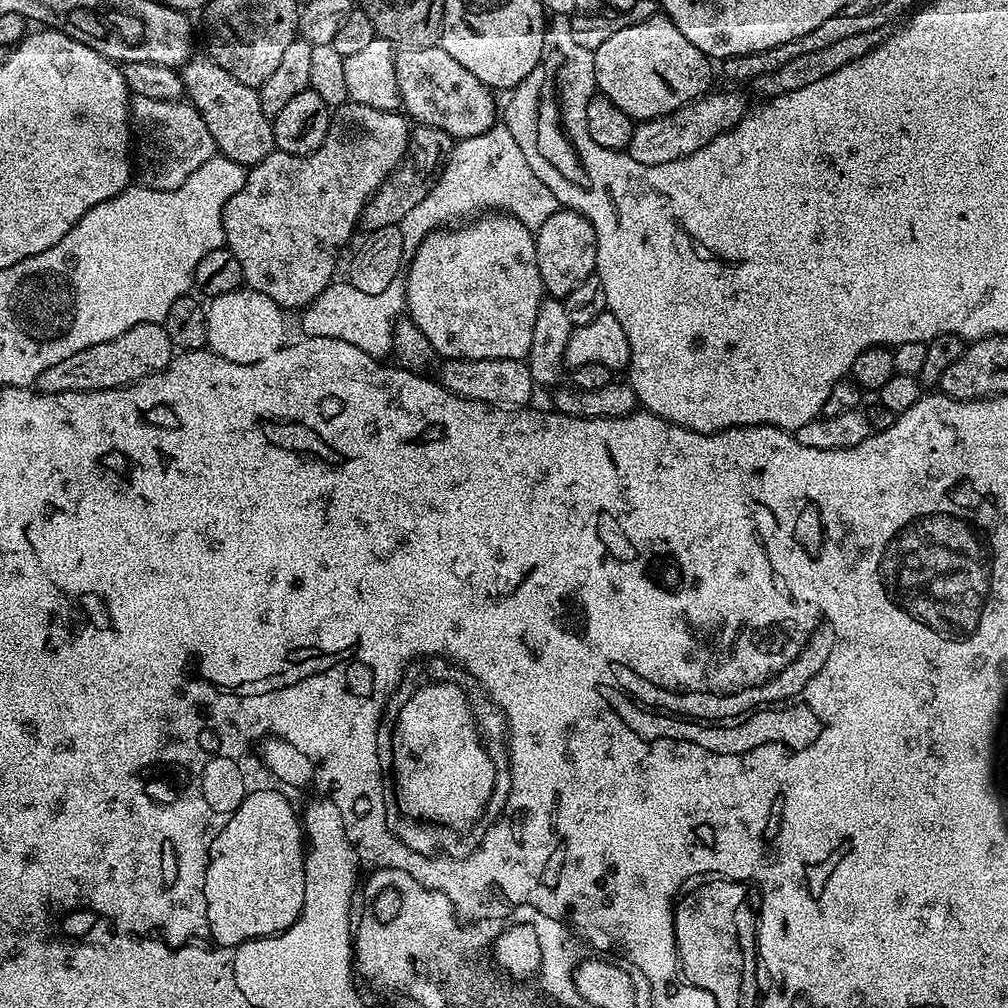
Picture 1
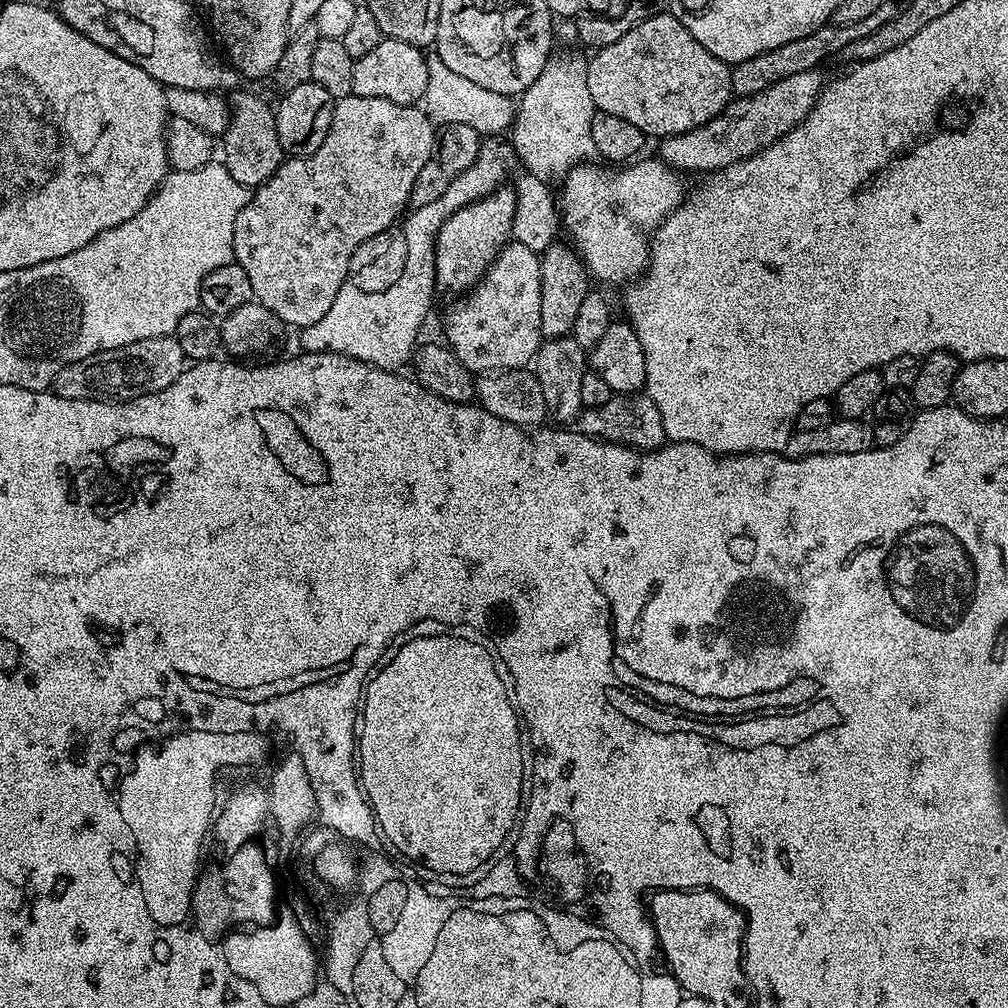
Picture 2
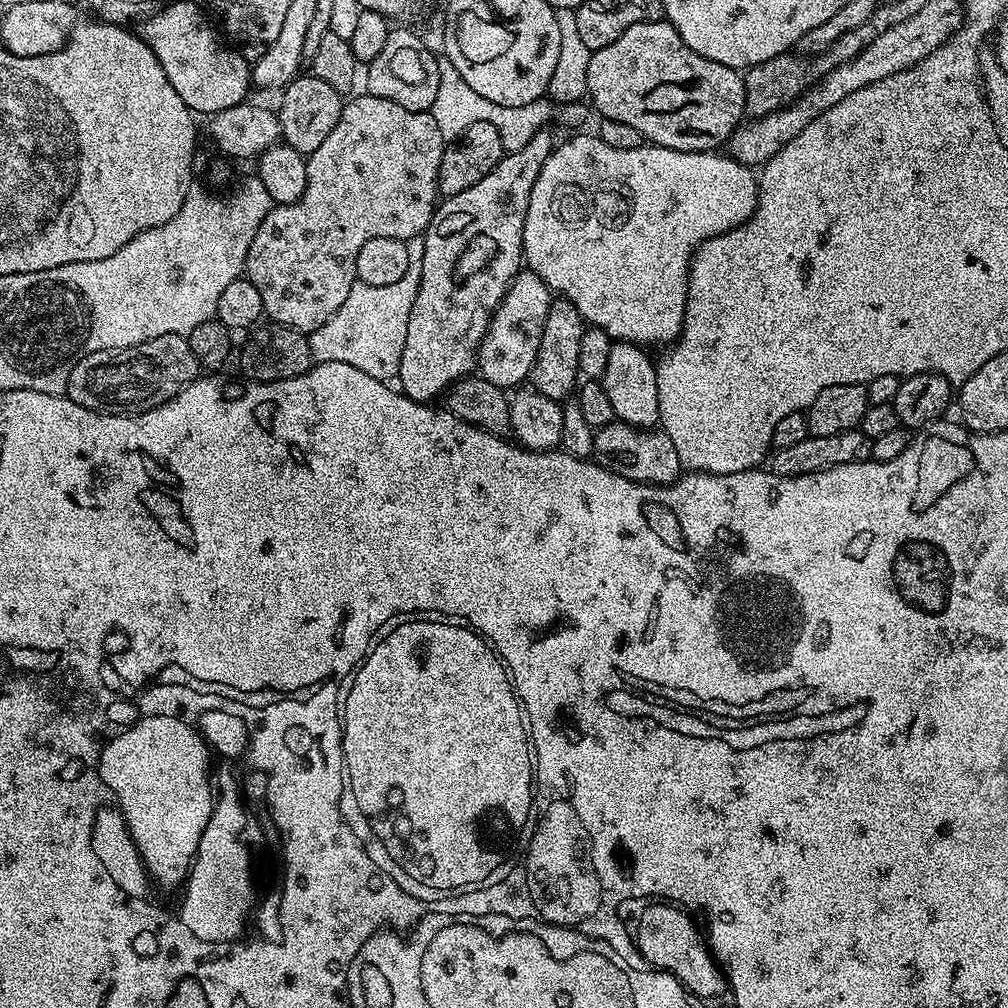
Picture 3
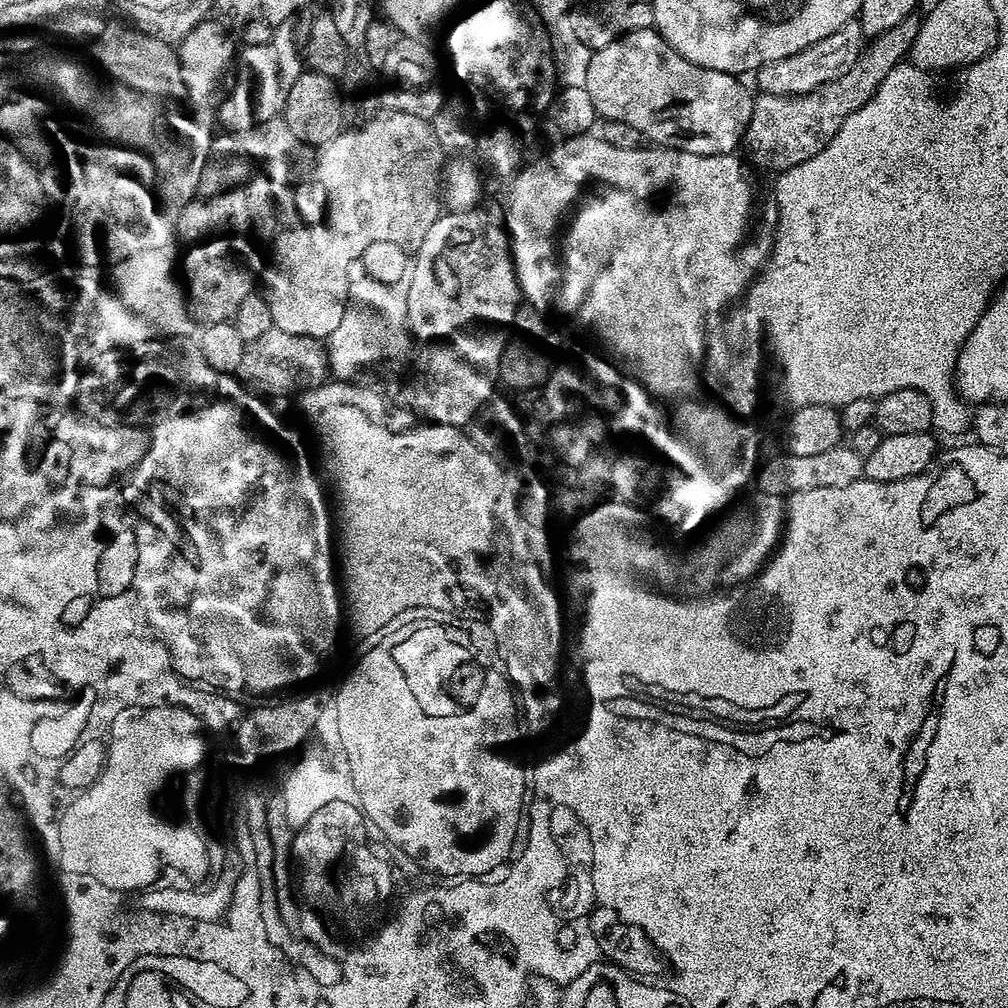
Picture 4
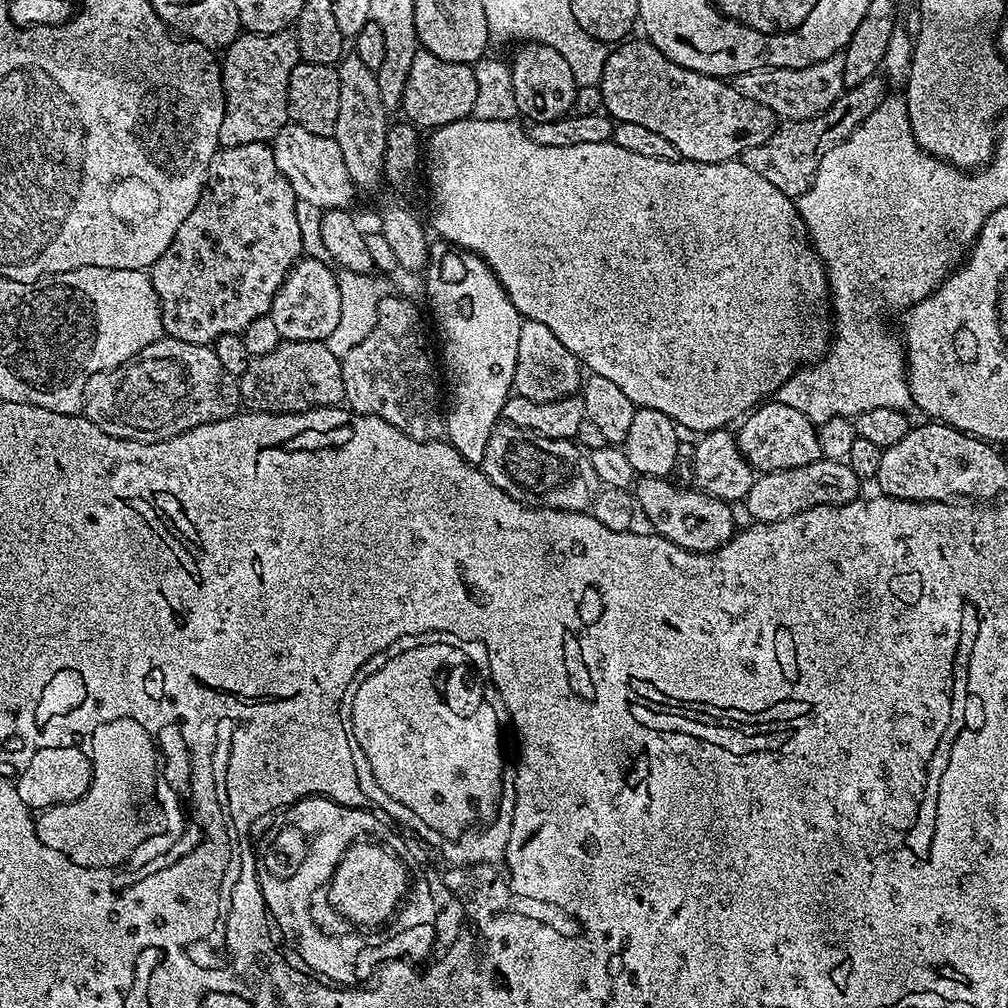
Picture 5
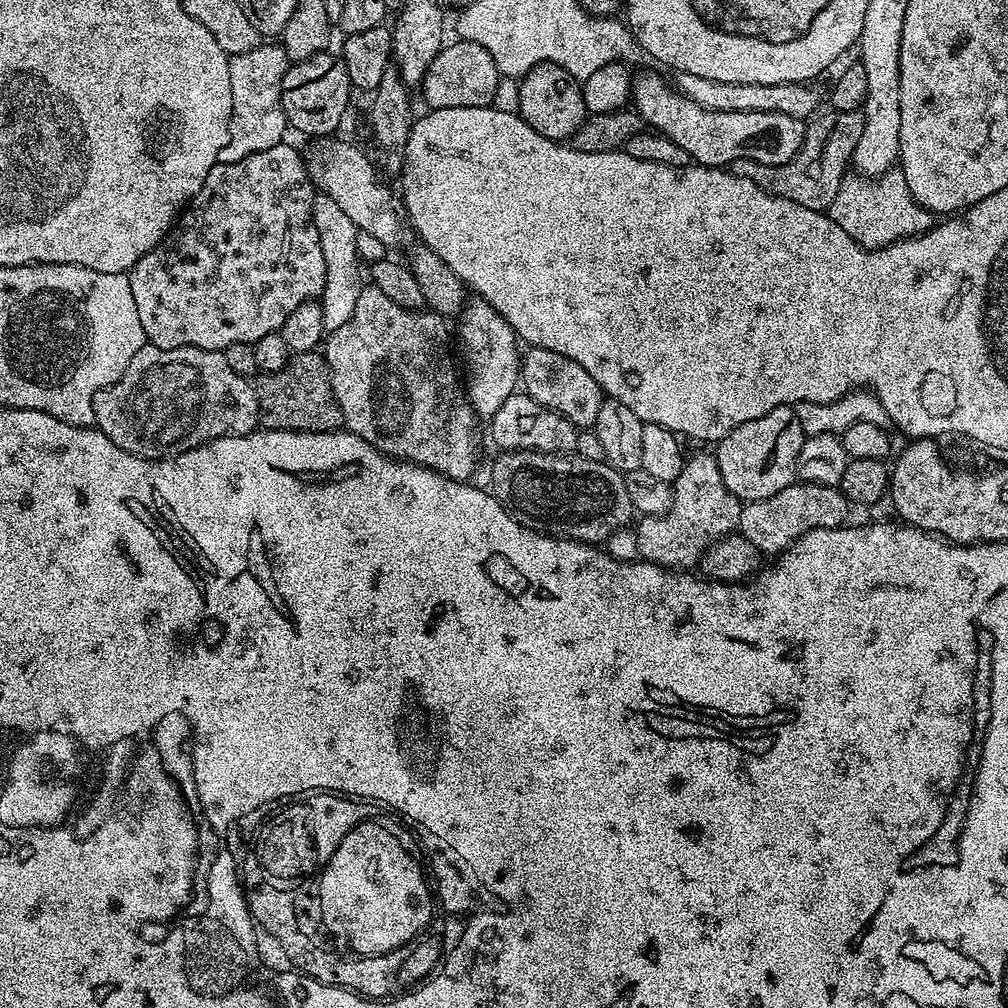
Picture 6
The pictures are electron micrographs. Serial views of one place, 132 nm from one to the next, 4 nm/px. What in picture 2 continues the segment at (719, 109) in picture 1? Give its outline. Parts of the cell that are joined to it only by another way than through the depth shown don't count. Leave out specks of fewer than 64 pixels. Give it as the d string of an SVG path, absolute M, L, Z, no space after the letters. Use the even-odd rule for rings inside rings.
M815 68L802 70L802 74L790 74L790 78L782 78L782 82L774 82L774 86L758 94L737 96L729 100L726 107L710 122L694 130L686 130L686 134L663 137L659 141L659 159L681 174L707 174L758 154L807 118L826 87L822 73Z

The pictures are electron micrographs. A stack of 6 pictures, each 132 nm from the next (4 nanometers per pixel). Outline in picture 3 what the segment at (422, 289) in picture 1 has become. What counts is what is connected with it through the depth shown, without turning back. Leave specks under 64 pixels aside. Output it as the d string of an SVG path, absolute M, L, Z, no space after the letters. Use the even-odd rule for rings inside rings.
M527 270L517 272L480 343L478 372L486 382L512 390L531 377L534 358L538 358L538 345L542 342L542 330L546 330L546 314L550 314L553 299L552 289L538 278L538 274Z

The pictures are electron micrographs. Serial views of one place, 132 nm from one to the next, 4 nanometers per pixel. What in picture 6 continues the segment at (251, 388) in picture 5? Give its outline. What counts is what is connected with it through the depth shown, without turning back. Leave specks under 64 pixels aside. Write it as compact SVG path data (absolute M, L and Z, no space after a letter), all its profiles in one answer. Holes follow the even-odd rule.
M319 351L293 352L282 370L257 375L254 380L260 424L287 432L334 432L344 428L344 415L334 398L330 370Z

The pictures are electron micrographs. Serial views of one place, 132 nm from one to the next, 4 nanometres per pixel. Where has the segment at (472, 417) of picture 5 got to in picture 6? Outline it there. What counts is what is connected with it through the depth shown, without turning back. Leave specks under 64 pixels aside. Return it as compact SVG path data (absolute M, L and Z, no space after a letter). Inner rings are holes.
M472 298L465 303L459 317L460 340L464 343L464 360L468 363L466 372L466 391L468 401L477 417L491 418L498 414L502 402L510 398L520 384L521 349L516 349L518 337L516 331L485 300Z

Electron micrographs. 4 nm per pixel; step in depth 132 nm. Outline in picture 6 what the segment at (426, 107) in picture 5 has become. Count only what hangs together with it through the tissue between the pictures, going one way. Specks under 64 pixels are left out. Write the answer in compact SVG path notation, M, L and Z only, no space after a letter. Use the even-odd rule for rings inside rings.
M453 39L445 43L440 53L430 62L425 72L424 80L418 85L419 91L424 91L424 100L429 109L434 108L487 108L492 103L495 91L501 79L498 66L494 66L494 58L486 51L486 46L478 46L473 40Z

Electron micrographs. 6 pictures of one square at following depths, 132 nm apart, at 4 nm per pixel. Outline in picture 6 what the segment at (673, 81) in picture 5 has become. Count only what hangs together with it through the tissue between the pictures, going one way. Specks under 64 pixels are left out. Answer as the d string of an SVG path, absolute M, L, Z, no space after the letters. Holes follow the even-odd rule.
M644 72L630 85L630 100L634 111L649 129L662 133L670 142L682 146L697 165L723 168L736 160L753 160L759 164L778 166L790 162L804 141L805 121L790 114L773 112L723 112L706 110L690 102L656 72Z

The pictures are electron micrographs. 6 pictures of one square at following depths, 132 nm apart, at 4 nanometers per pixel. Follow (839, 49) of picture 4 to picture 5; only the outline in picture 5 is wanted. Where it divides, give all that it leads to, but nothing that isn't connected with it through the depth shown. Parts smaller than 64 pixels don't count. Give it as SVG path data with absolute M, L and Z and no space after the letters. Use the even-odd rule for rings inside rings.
M837 54L801 68L759 68L735 77L734 83L739 92L746 94L746 98L754 98L754 102L770 106L781 121L809 120L821 116L845 92L843 61L843 55Z

